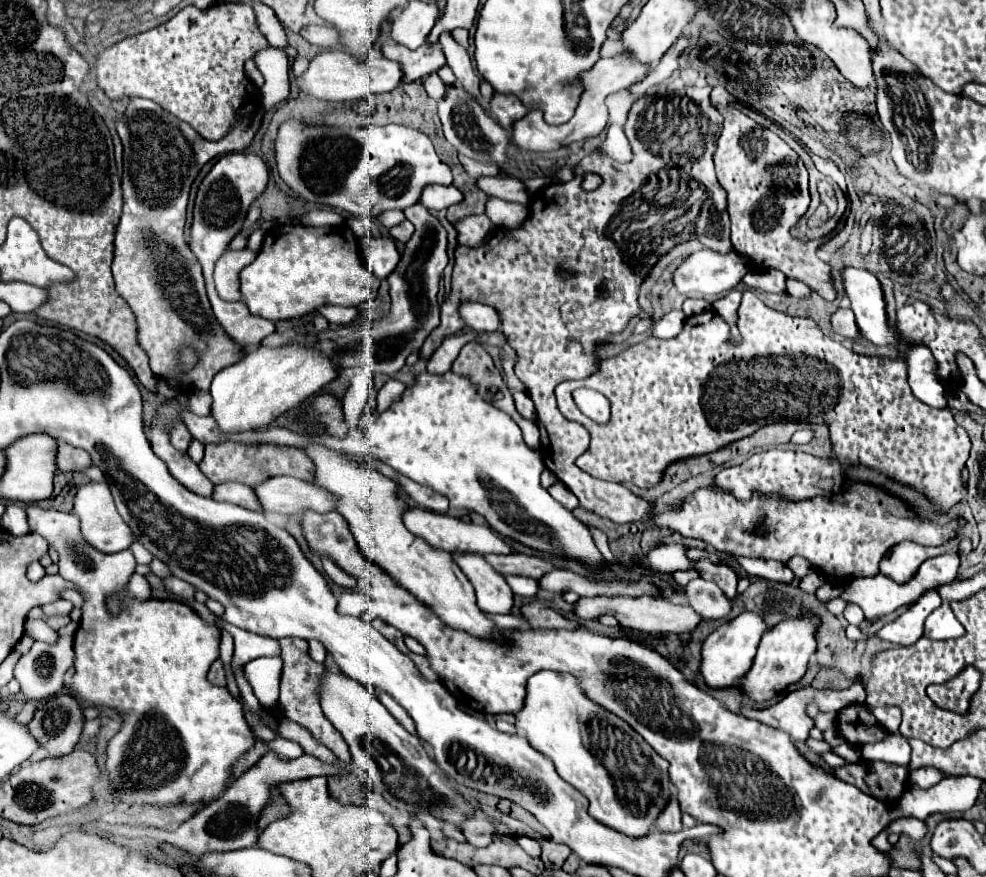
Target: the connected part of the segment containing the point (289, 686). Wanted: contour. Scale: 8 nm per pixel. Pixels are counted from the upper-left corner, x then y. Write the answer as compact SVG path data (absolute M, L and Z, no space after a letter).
M281 638L279 644L281 644L281 660L283 660L279 706L283 710L283 716L297 722L303 728L307 728L311 732L311 736L319 744L327 746L339 760L349 762L351 754L349 754L349 748L347 748L343 736L323 716L321 706L319 706L319 674L323 674L323 664L317 664L315 660L311 660L311 656L307 652L307 642L301 638Z

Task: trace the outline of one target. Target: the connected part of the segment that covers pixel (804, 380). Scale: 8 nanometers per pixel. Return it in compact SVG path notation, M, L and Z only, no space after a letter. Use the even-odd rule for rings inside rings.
M743 292L737 326L741 332L741 340L739 344L731 344L729 326L713 310L709 310L699 316L687 318L683 332L673 340L643 340L639 344L629 346L617 356L603 360L599 364L599 370L589 378L559 384L555 394L561 414L591 430L591 446L585 454L579 456L577 466L593 478L609 482L629 482L647 490L663 480L665 470L673 462L705 456L725 448L727 444L733 444L727 442L727 438L719 438L723 436L723 424L731 424L731 430L735 430L735 426L759 422L763 422L763 426L777 422L805 422L829 426L833 454L829 464L823 464L821 458L800 450L772 449L751 456L751 462L719 472L713 486L727 490L741 502L751 500L753 492L779 494L789 502L799 502L815 496L829 498L832 493L841 492L845 486L847 470L851 466L865 466L901 486L909 486L913 490L923 492L923 496L943 512L947 512L945 508L951 508L953 504L965 498L967 490L961 486L959 470L969 458L969 436L953 420L953 414L949 410L931 408L911 394L911 388L907 386L905 362L901 358L887 360L859 356L843 344L827 338L811 318L785 316L783 312L777 312L759 302L757 294L753 292ZM581 386L599 390L609 398L609 422L587 422L587 416L577 410L571 392Z

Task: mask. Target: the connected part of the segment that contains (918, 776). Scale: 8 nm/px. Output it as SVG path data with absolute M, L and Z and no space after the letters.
M921 766L921 768L909 772L909 786L911 788L929 788L943 778L949 778L943 770L933 768L933 766Z

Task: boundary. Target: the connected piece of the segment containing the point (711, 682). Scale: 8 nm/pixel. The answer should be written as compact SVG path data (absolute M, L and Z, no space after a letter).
M743 612L735 620L723 624L721 628L717 628L701 646L699 672L705 680L705 684L709 688L727 688L731 684L737 684L747 674L747 670L751 668L757 644L759 644L765 628L767 626L765 626L763 618L753 614L753 612Z

